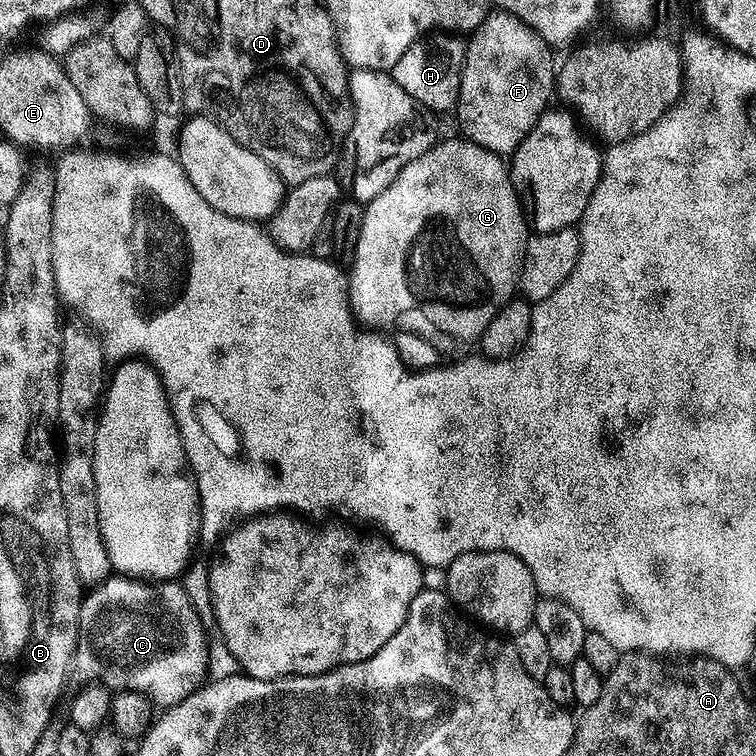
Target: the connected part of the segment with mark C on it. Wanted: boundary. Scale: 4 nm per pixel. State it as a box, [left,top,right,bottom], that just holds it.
[70,574,209,706]

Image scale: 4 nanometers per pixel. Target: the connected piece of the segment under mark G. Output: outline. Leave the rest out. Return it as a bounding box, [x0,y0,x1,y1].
[347,139,530,370]

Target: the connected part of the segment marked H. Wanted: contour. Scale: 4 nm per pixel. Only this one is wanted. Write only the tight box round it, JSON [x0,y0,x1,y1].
[390,31,465,114]

